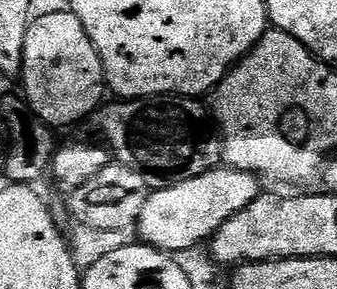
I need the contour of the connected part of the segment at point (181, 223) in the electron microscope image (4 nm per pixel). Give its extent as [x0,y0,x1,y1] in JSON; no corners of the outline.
[135,167,261,255]

